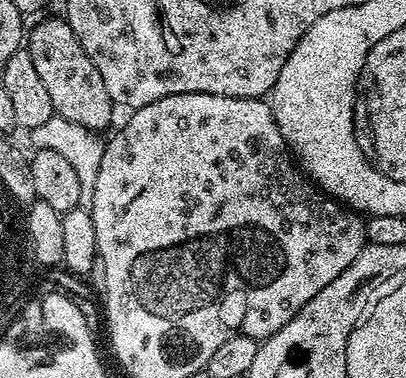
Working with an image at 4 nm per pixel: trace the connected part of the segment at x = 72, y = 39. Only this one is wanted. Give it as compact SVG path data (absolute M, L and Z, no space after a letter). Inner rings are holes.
M63 16L48 17L33 29L31 26L26 48L30 59L34 59L42 84L50 94L53 114L87 129L104 131L111 123L114 112L110 91L106 91L106 83L102 83L102 75L98 75L98 67L94 67L94 63L90 63L90 55L82 51L82 43L78 43L78 35L74 35L67 20Z

